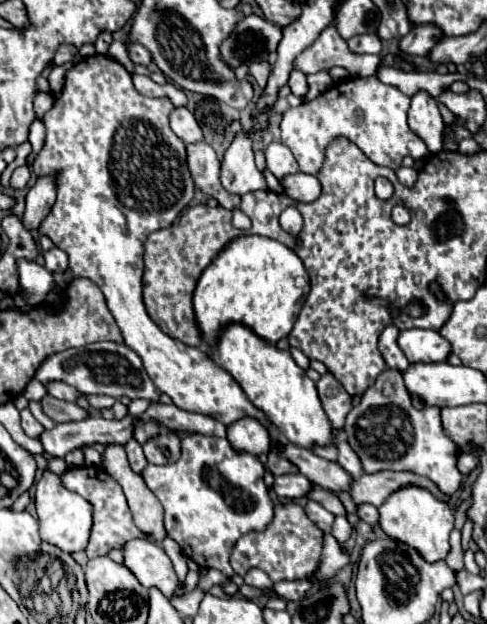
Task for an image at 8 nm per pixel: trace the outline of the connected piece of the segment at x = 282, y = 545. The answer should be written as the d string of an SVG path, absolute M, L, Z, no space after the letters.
M286 502L282 506L276 506L274 520L264 532L246 534L236 542L230 564L238 576L244 576L250 568L260 568L272 578L272 582L310 578L320 562L322 538L322 530L312 524L312 520L304 514L302 506L296 502Z

